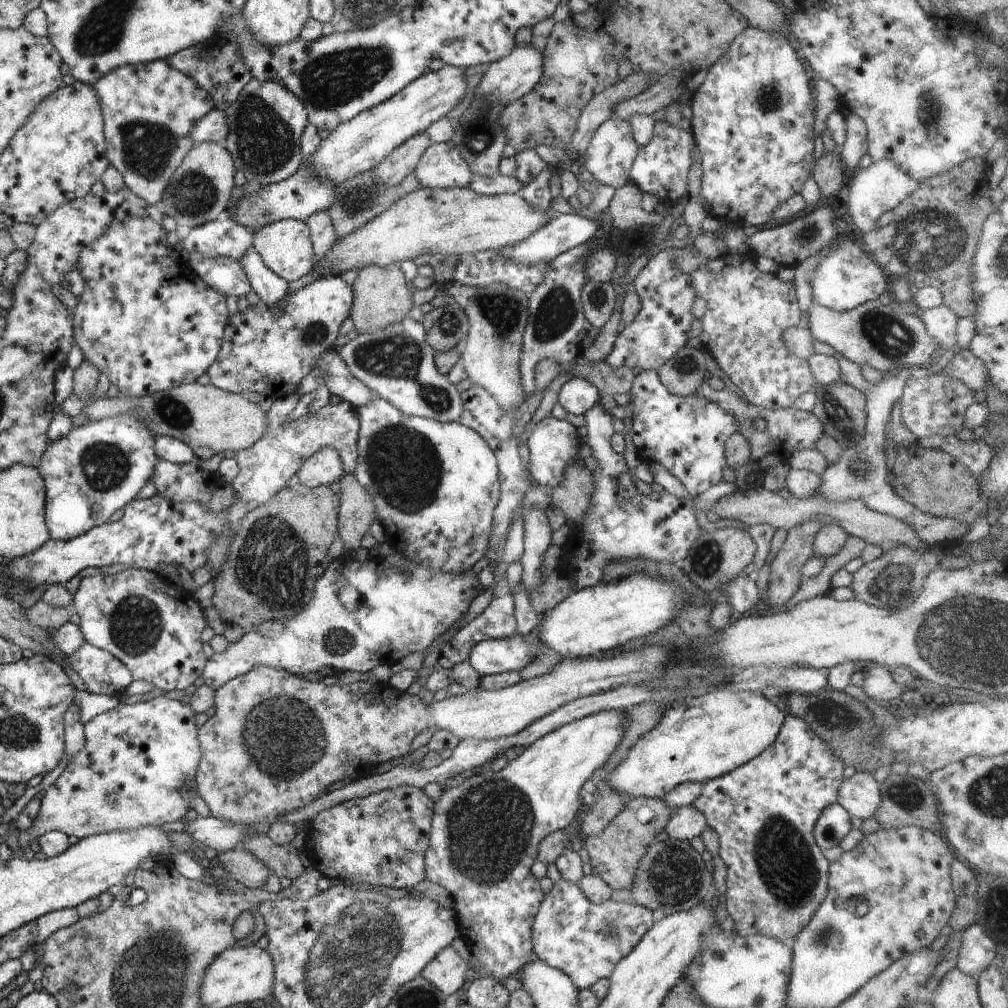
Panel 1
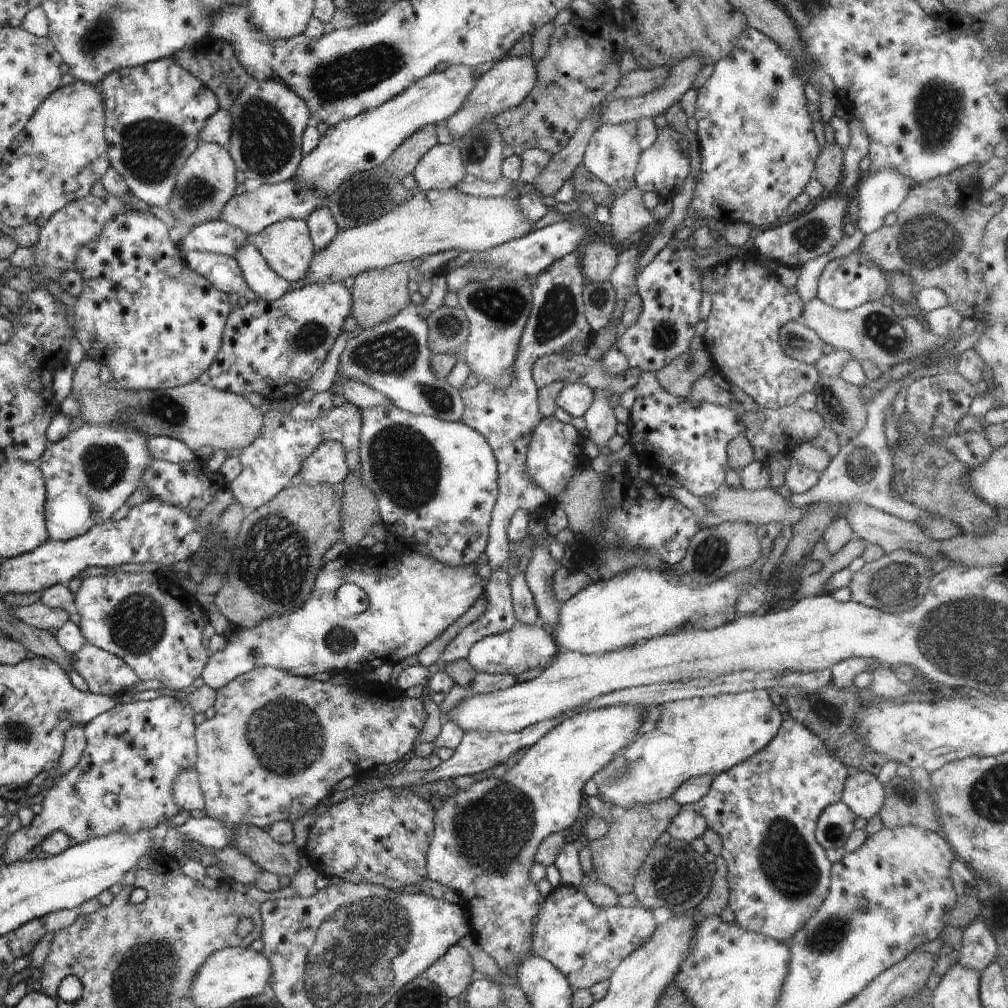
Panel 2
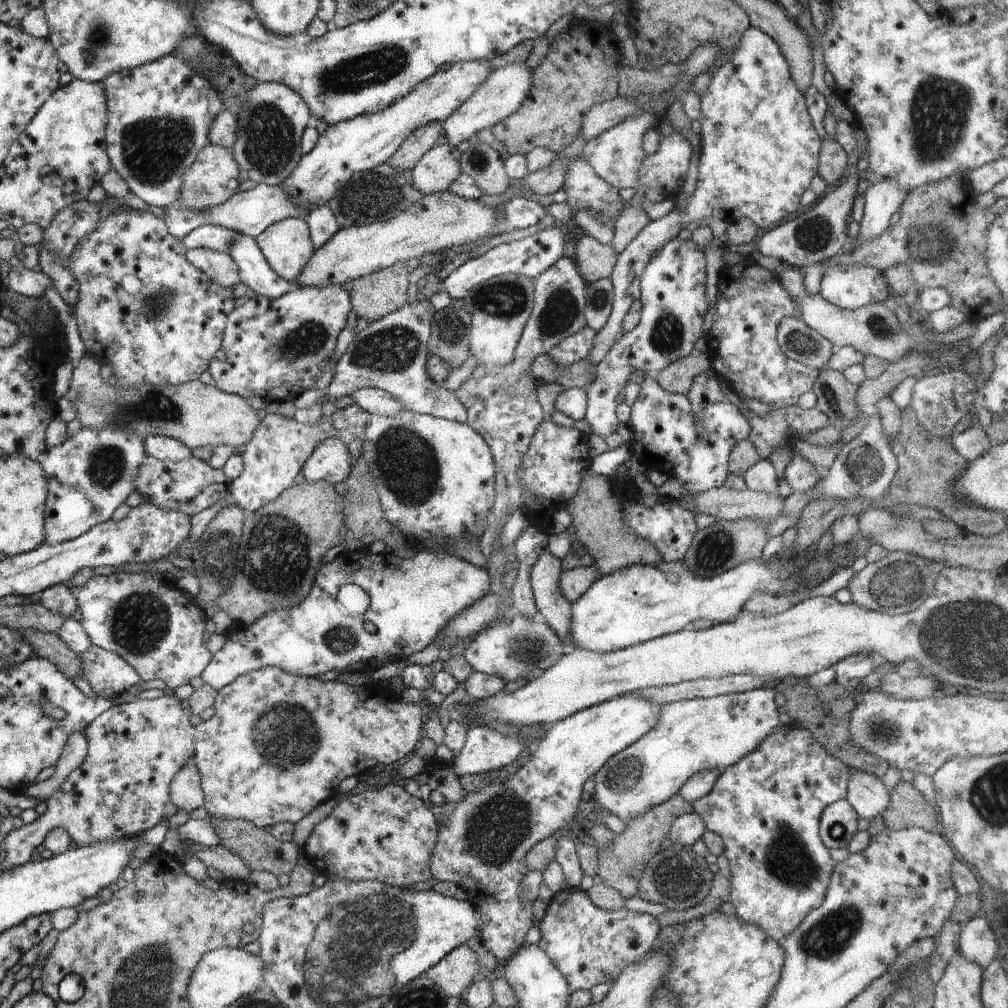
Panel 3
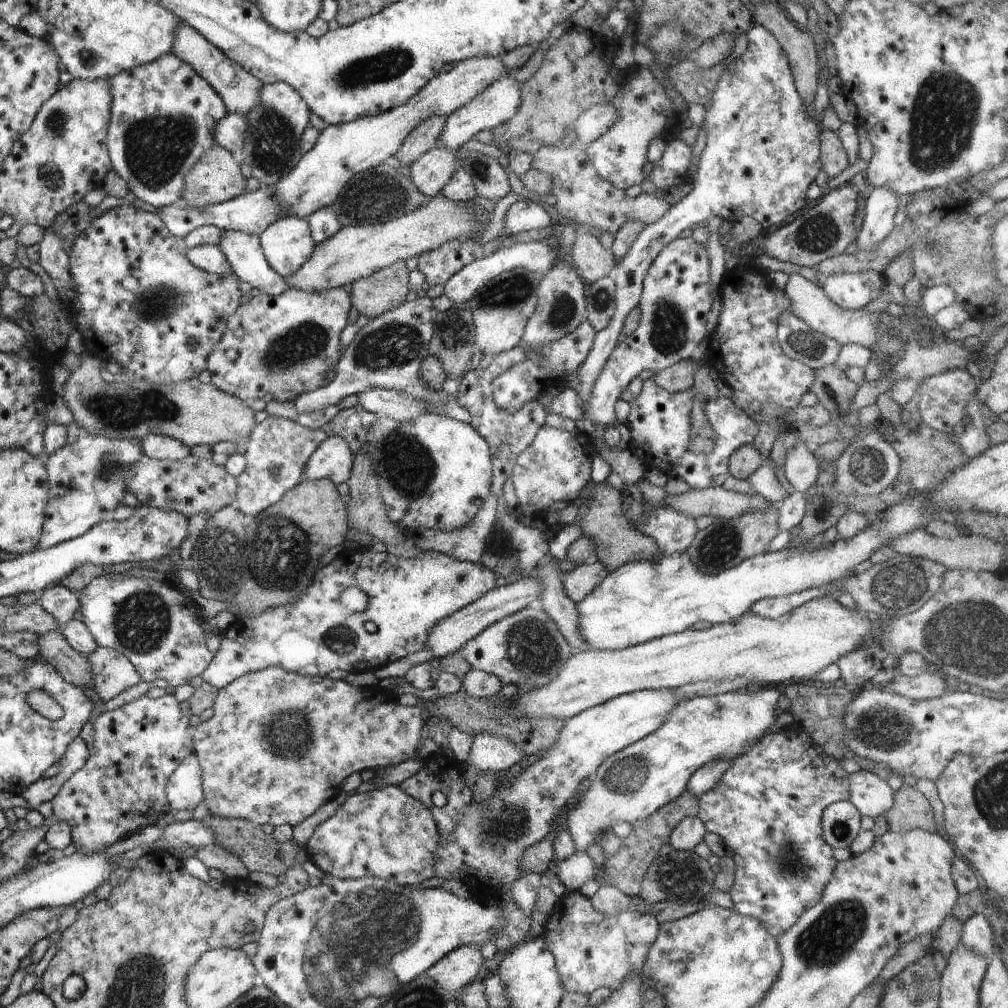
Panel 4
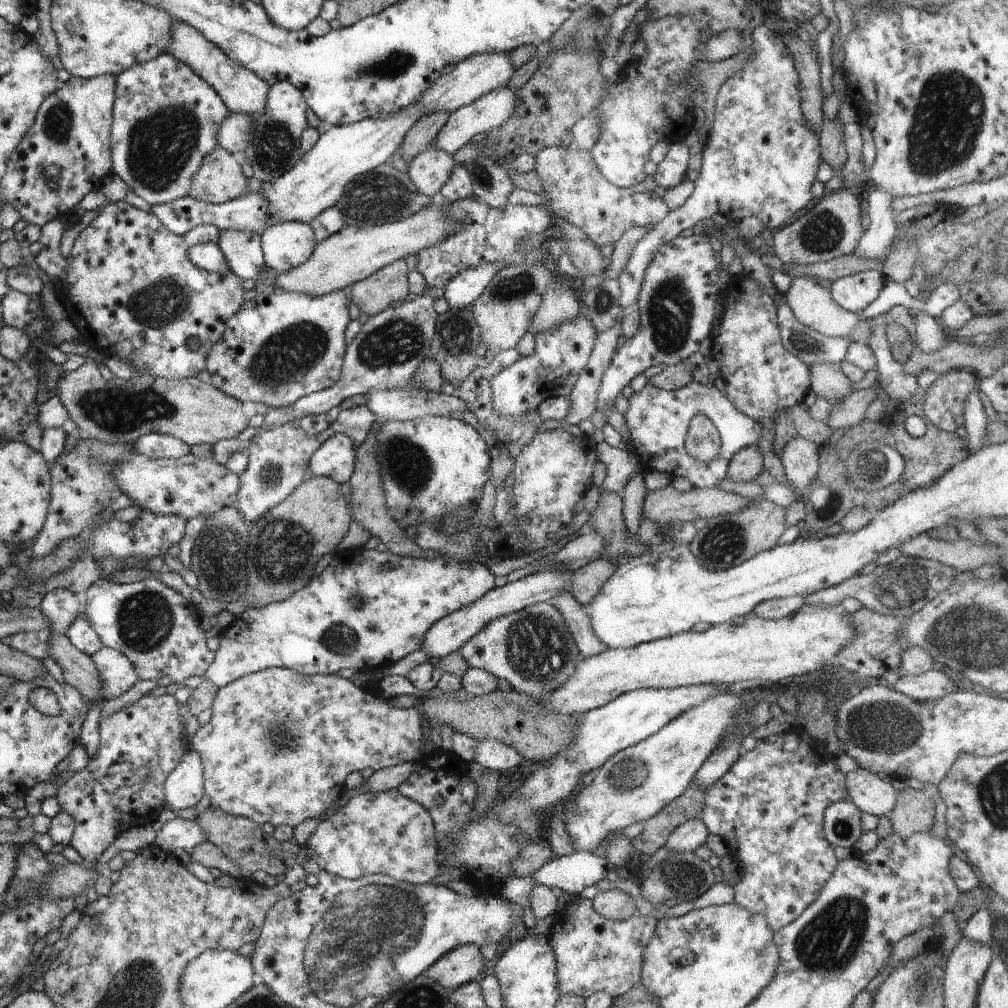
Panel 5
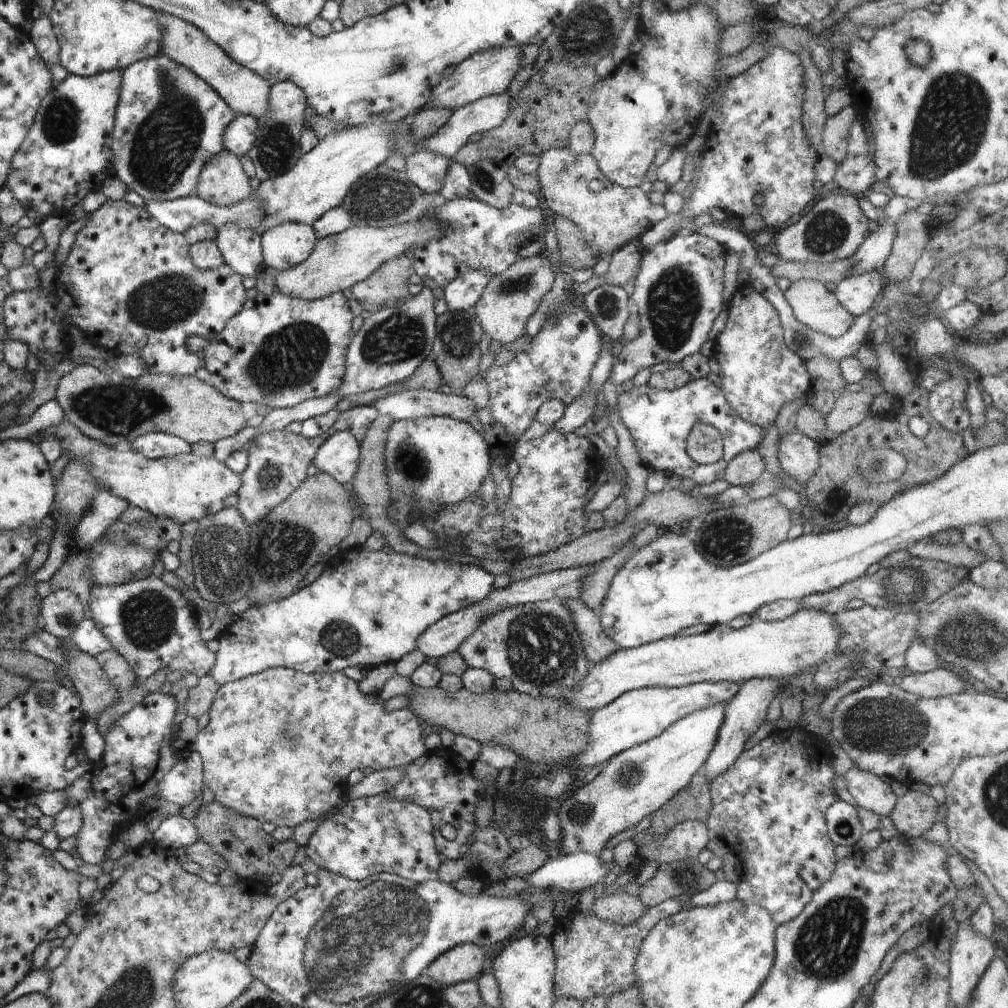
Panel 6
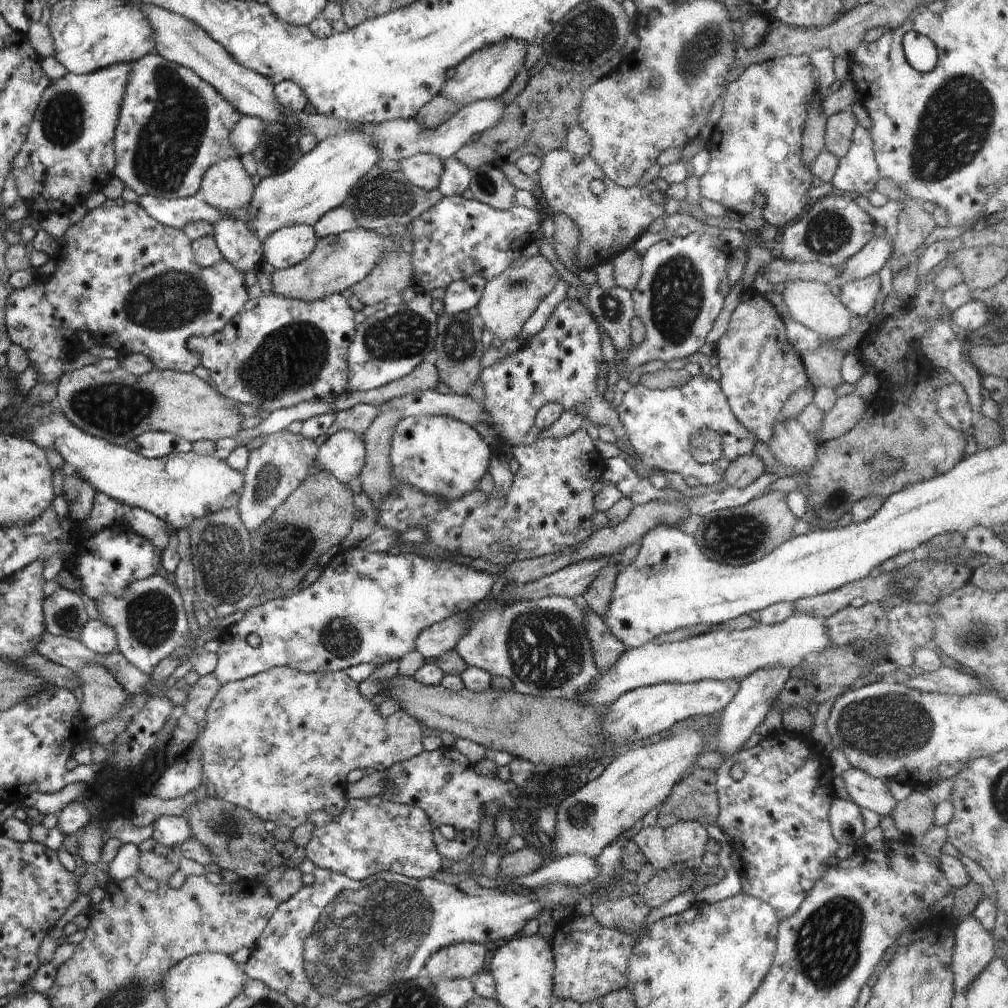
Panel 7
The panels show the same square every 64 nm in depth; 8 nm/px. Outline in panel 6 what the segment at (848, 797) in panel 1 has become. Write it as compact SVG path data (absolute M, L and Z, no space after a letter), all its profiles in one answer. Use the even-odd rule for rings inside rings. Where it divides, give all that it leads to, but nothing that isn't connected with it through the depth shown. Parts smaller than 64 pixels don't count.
M856 767L848 770L844 776L848 792L858 806L872 810L880 817L891 816L898 796L891 789L888 779Z

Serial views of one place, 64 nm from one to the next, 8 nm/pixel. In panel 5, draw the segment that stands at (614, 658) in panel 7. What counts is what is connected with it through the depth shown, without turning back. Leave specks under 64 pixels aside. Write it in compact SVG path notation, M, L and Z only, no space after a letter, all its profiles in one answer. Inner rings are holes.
M563 591L552 600L552 604L561 612L569 633L572 633L578 650L585 657L599 655L607 646L597 637L589 621L589 612L570 593Z

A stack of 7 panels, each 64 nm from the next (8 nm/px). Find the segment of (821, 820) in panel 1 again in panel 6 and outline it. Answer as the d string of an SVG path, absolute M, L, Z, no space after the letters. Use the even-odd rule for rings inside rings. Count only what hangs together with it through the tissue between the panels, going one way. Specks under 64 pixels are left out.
M845 801L833 802L825 812L828 836L838 846L855 848L865 830L856 808Z

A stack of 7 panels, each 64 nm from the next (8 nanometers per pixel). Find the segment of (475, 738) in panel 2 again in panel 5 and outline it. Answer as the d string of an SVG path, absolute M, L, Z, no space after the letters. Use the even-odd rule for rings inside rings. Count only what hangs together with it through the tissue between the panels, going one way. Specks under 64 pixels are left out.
M488 739L480 741L480 744L476 746L473 760L490 770L501 773L502 770L510 770L510 768L518 766L522 756L514 747L494 739Z

